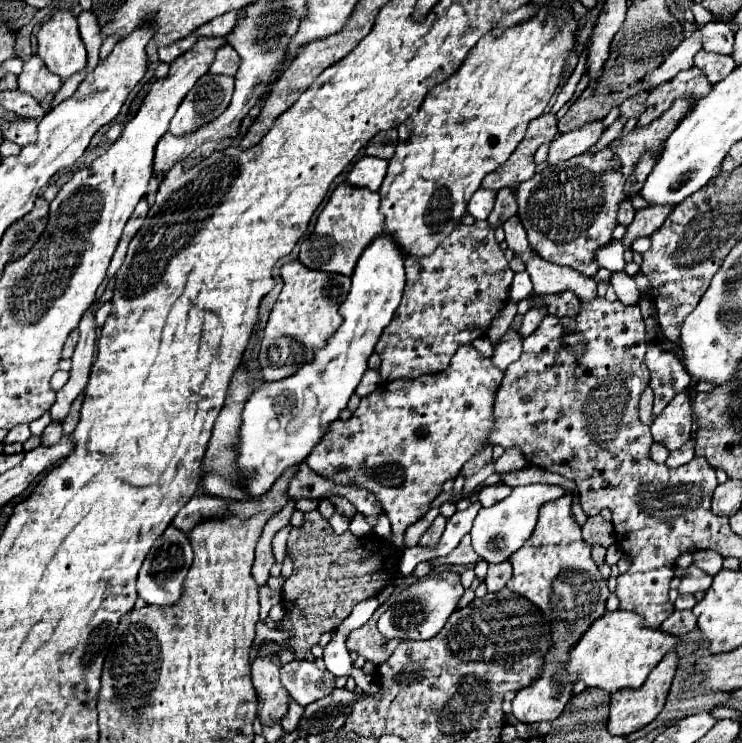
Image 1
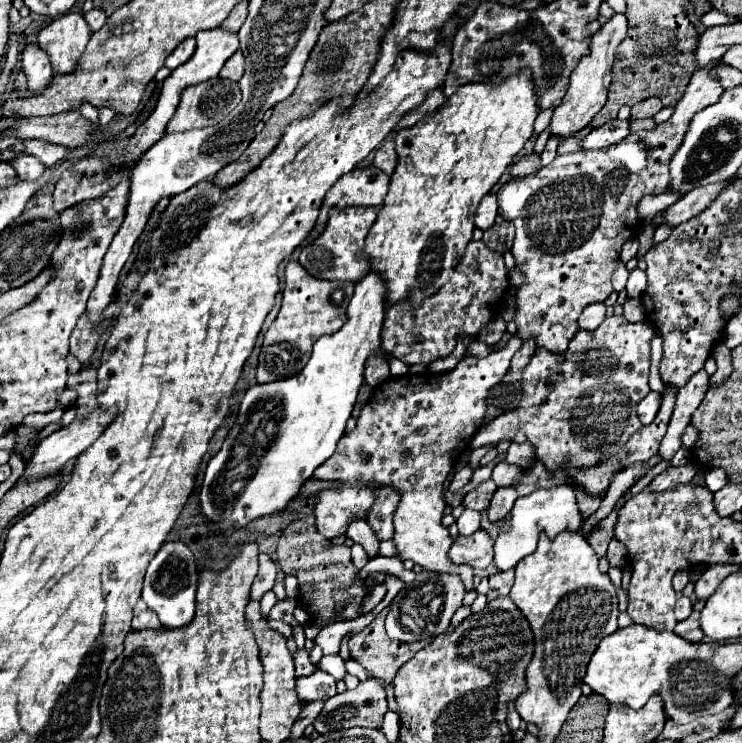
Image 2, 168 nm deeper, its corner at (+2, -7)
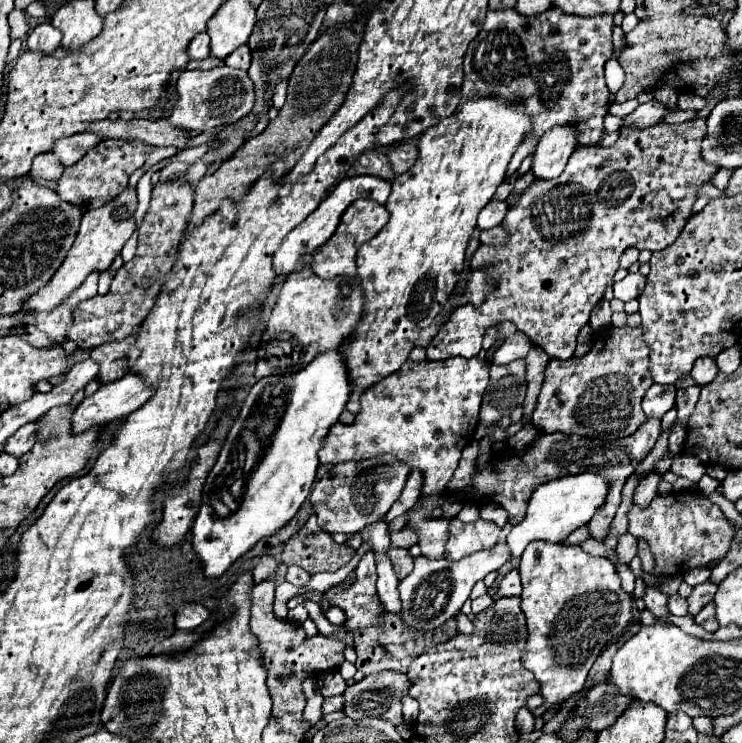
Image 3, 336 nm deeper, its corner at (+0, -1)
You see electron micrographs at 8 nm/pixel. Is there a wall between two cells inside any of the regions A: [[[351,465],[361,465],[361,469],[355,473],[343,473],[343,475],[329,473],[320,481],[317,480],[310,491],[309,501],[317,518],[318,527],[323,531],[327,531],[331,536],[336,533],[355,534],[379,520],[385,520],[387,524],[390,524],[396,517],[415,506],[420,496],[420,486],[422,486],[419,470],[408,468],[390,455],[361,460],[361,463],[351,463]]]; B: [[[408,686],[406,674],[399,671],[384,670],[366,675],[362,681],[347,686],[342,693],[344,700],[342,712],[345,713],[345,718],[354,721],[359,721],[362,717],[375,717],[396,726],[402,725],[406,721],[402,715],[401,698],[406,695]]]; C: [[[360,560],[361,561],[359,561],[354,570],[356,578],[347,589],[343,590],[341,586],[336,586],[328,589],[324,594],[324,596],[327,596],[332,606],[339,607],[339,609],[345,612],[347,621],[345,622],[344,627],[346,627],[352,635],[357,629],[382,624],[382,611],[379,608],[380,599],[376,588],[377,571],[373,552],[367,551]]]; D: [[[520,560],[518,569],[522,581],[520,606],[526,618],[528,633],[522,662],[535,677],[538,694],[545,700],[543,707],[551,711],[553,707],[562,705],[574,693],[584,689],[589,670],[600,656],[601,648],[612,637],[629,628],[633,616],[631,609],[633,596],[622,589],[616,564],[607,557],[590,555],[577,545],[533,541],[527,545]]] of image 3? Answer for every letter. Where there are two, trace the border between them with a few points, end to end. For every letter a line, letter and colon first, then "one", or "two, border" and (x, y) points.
A: two, border (411, 469), (403, 482), (398, 496), (384, 514), (384, 519)
B: one
C: one
D: one

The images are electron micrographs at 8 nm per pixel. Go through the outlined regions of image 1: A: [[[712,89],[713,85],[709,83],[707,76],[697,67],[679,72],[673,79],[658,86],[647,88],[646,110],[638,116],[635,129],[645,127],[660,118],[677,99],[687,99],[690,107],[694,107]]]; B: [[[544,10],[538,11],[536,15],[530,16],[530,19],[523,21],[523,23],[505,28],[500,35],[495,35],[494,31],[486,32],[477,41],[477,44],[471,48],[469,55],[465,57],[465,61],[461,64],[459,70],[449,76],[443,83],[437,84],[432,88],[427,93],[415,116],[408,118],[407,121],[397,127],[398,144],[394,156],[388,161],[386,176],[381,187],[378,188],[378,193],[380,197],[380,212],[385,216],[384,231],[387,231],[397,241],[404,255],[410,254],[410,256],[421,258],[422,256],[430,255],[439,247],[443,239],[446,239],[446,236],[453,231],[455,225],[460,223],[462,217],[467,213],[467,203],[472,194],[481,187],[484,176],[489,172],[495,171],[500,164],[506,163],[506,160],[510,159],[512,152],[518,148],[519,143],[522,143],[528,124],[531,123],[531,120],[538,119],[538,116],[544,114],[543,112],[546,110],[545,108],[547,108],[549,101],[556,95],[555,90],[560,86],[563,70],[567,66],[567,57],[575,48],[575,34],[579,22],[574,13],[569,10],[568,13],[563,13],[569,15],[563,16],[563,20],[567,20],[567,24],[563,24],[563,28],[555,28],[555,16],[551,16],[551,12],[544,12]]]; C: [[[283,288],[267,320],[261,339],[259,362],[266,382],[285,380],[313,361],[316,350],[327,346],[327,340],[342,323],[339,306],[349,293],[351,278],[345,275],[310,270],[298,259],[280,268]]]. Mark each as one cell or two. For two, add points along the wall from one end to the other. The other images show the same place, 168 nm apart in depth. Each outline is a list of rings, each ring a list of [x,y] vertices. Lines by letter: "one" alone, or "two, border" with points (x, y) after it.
A: one
B: one
C: one

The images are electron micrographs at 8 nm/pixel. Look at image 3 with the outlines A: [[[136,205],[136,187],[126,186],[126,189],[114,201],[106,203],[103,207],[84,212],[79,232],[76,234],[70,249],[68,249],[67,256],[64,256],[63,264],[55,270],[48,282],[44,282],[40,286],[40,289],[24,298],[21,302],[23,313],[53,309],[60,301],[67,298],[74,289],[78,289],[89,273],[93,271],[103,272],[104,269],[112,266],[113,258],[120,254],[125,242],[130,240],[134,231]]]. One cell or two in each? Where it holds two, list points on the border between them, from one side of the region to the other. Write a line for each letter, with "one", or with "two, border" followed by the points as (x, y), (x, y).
A: one

